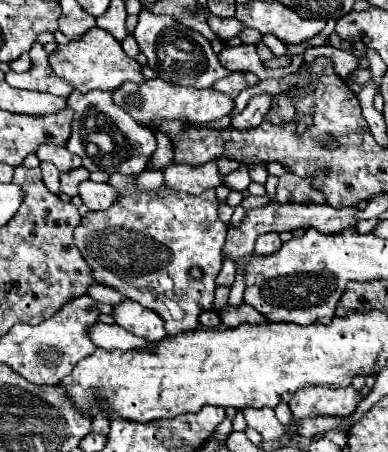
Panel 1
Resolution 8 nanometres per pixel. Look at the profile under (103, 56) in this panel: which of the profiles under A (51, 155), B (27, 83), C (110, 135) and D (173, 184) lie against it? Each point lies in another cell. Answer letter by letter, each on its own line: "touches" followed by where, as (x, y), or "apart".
A: apart
B: touches (57, 75)
C: touches (92, 90)
D: apart

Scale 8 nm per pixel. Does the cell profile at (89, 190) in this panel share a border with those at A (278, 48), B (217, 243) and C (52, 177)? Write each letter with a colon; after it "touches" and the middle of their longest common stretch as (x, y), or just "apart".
A: apart
B: touches (112, 203)
C: apart

